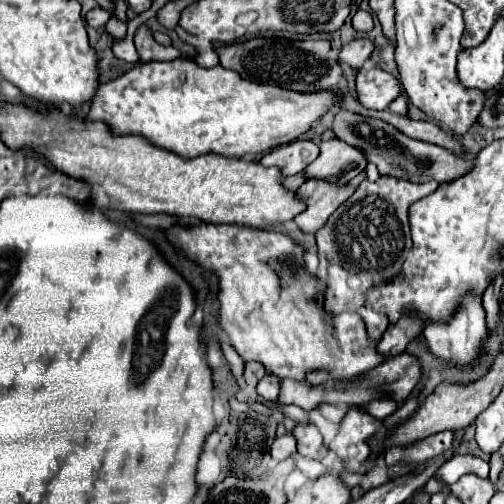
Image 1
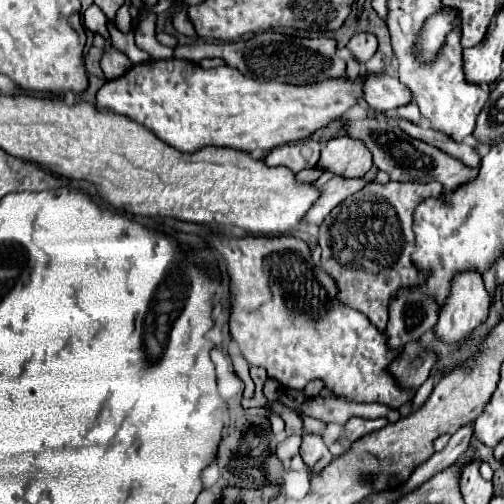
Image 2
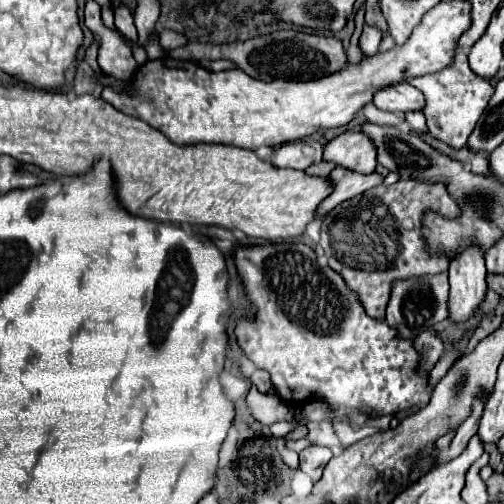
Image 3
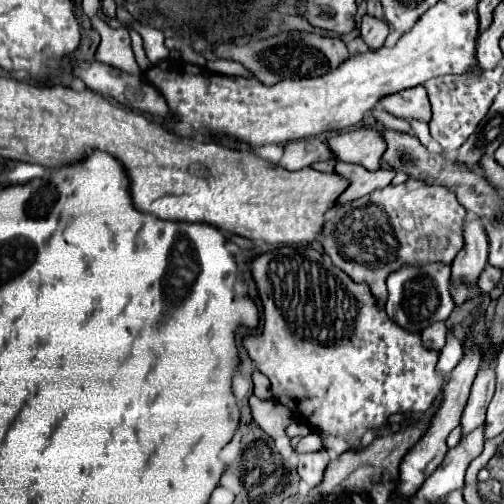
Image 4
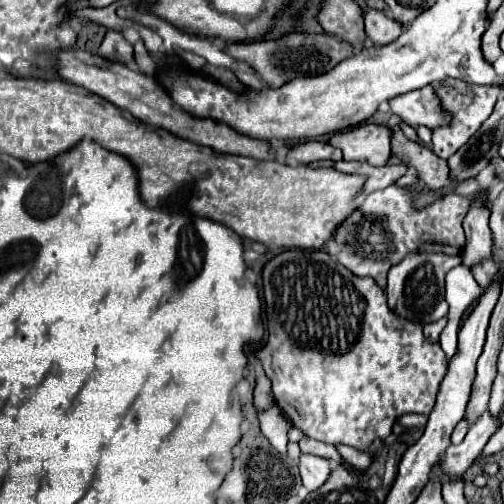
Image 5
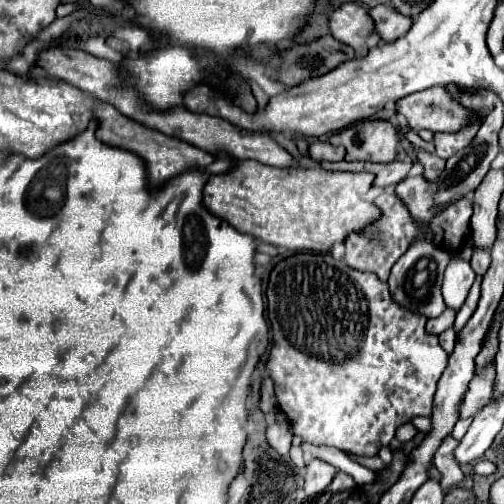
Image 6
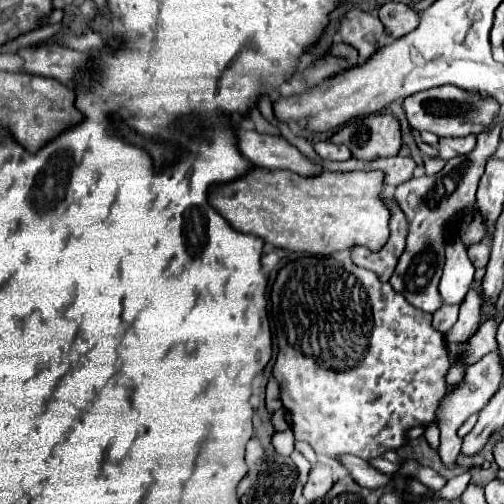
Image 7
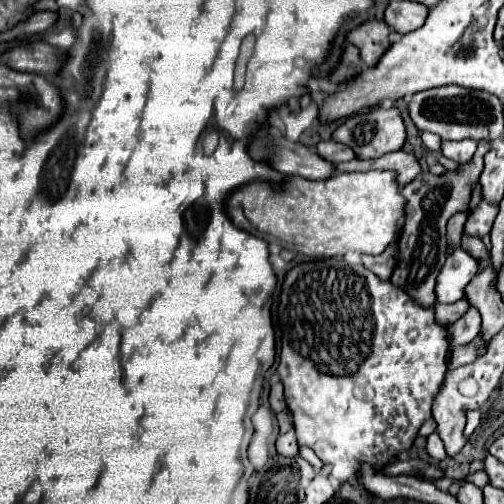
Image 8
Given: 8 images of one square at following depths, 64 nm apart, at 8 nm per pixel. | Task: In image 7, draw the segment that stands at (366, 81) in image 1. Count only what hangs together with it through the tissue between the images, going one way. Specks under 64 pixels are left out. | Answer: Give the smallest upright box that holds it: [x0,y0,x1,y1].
[402,86,500,136]

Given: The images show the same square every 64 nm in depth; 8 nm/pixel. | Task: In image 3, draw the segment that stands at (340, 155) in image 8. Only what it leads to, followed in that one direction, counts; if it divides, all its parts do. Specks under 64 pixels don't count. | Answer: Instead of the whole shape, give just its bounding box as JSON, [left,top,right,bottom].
[270,140,322,170]

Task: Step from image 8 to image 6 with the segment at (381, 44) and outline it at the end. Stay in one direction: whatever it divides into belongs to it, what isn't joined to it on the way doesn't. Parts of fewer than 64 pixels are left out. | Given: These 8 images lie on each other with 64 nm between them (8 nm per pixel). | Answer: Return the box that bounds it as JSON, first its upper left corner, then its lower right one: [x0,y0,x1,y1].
[328,2,374,56]

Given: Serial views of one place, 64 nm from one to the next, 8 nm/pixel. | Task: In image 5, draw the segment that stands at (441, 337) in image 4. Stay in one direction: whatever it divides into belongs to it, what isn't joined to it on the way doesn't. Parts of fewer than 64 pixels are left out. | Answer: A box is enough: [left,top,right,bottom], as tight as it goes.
[424,318,446,342]

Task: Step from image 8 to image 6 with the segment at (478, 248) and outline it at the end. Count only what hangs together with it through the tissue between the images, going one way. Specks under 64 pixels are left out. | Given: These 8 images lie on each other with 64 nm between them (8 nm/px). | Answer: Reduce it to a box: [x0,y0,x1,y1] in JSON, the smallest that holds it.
[470,250,490,276]

